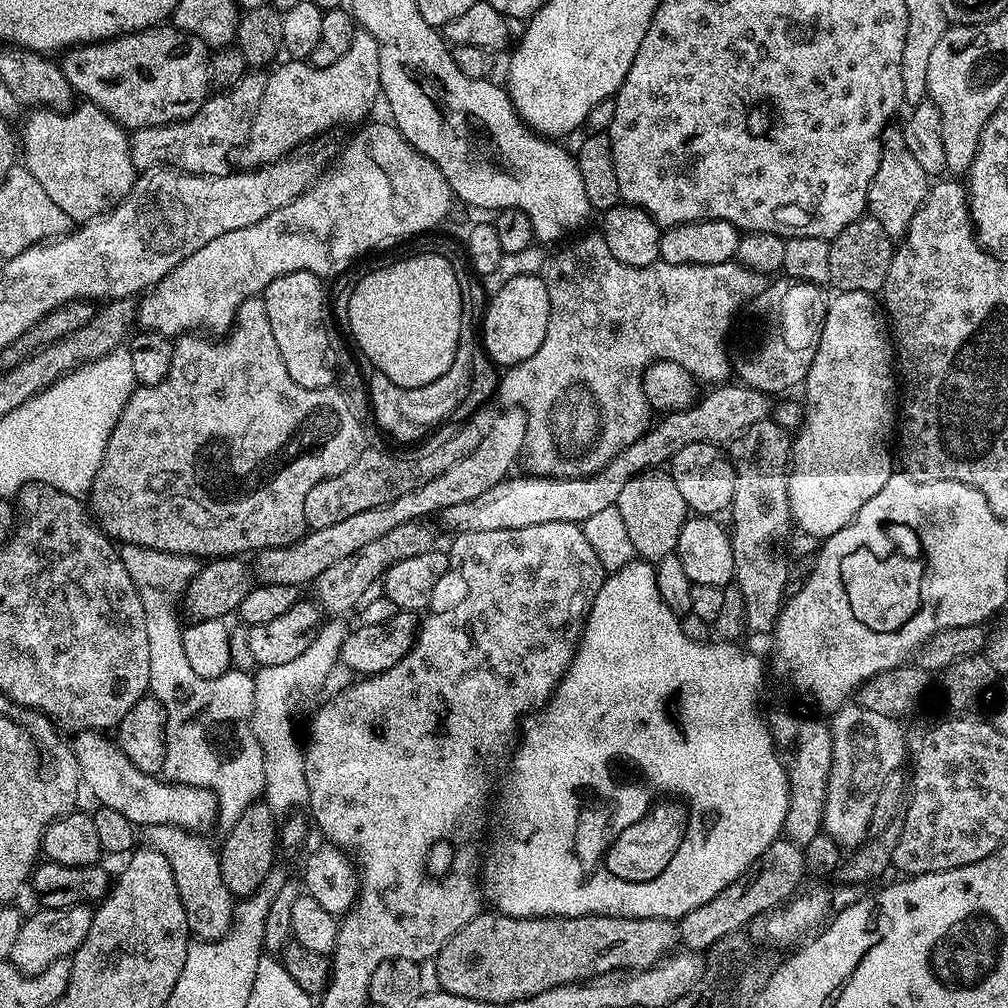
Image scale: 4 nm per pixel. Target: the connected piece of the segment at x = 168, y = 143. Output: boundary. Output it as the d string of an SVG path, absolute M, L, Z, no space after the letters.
M260 70L245 72L242 79L230 89L217 91L209 95L204 105L185 120L178 120L163 127L154 127L139 133L144 145L138 148L138 156L145 165L152 166L157 162L163 162L167 167L179 168L181 172L192 172L196 176L226 176L229 175L228 160L233 159L234 153L240 145L248 141L250 126L254 122L254 114L262 102L262 94L266 94L267 75Z

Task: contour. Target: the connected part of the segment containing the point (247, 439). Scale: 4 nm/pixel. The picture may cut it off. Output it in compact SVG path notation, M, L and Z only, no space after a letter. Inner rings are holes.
M263 295L246 298L246 302L242 302L236 312L234 327L221 339L224 341L215 344L212 340L215 339L205 338L200 334L185 334L179 337L172 346L172 361L166 378L162 378L162 382L154 386L140 386L133 390L110 434L100 469L92 483L92 490L87 493L86 504L90 509L91 519L100 531L113 541L137 544L159 552L174 552L184 558L236 558L244 554L240 552L252 554L262 548L286 548L303 540L306 535L306 494L310 494L310 490L313 486L318 486L318 482L334 478L334 474L342 474L346 466L354 466L358 454L364 452L366 429L358 422L358 418L354 418L348 399L339 387L307 388L298 386L298 382L290 378L286 362L282 362L282 354L278 354L278 342L274 342L270 318L266 318Z

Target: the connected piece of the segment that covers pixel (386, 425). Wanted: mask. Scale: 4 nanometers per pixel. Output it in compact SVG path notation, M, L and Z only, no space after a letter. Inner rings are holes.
M466 314L460 327L458 350L454 354L454 362L450 362L450 370L442 374L442 378L434 378L434 382L426 382L426 386L403 388L392 384L386 374L373 371L367 377L370 407L375 427L381 428L388 436L400 440L396 442L419 442L433 430L448 420L446 413L456 405L467 388L469 365L472 349L478 345L478 320L475 315Z

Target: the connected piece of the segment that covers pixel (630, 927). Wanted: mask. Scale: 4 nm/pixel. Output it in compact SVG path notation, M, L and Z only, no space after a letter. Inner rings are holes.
M484 910L481 911L479 916L475 916L469 924L462 926L462 930L455 932L450 938L450 942L446 942L446 946L442 946L442 950L434 959L438 970L438 980L443 991L462 998L474 998L478 1002L498 1002L502 1006L507 1006L510 1002L537 996L542 994L544 990L550 990L556 986L578 984L593 978L616 974L621 970L628 970L624 968L632 968L631 970L655 968L677 947L677 944L678 928L670 920L634 918L633 916L553 916L551 918L529 918L527 916L505 916L502 912Z

